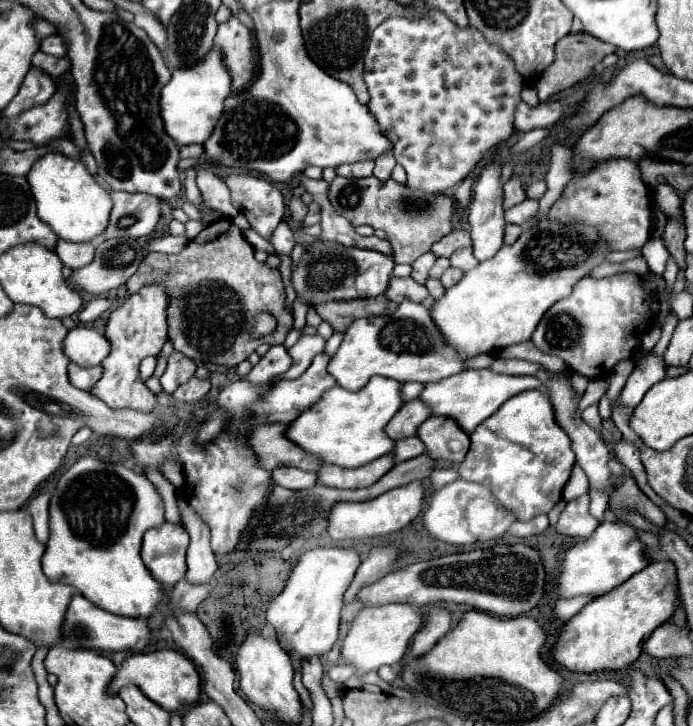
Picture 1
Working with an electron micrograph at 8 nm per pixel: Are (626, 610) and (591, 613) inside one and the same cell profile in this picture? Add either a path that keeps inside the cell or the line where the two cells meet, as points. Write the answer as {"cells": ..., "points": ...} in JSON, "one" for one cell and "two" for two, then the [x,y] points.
{"cells":"one","points":[[609,607]]}

